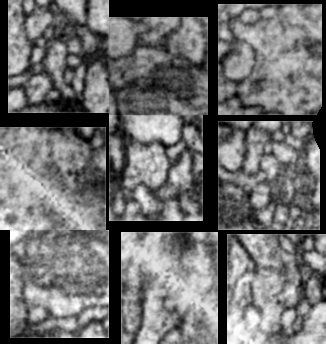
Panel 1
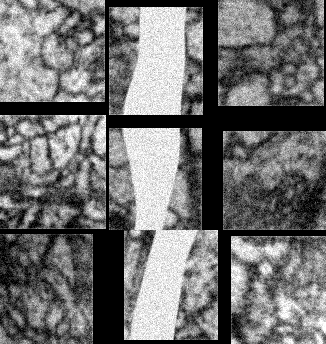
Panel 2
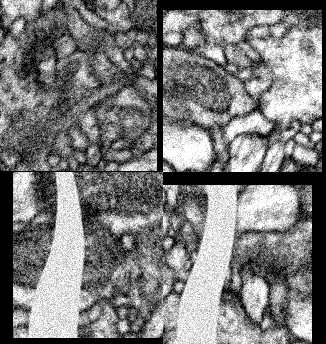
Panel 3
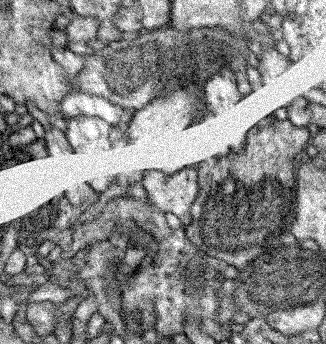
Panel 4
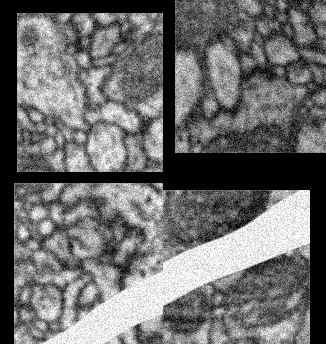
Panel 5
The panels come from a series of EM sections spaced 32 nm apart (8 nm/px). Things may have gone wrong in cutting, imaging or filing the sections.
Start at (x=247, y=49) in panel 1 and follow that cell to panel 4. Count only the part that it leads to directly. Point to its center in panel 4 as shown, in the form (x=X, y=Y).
(x=68, y=62)

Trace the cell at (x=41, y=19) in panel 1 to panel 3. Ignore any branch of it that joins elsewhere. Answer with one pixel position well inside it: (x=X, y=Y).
(x=163, y=222)

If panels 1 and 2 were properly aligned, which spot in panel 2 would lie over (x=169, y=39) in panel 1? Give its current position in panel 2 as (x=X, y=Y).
(x=116, y=31)

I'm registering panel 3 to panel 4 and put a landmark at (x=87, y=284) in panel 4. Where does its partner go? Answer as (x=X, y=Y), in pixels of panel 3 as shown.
(x=90, y=92)

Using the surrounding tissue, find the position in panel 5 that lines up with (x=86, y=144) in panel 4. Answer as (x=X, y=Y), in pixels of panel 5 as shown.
(x=101, y=152)

